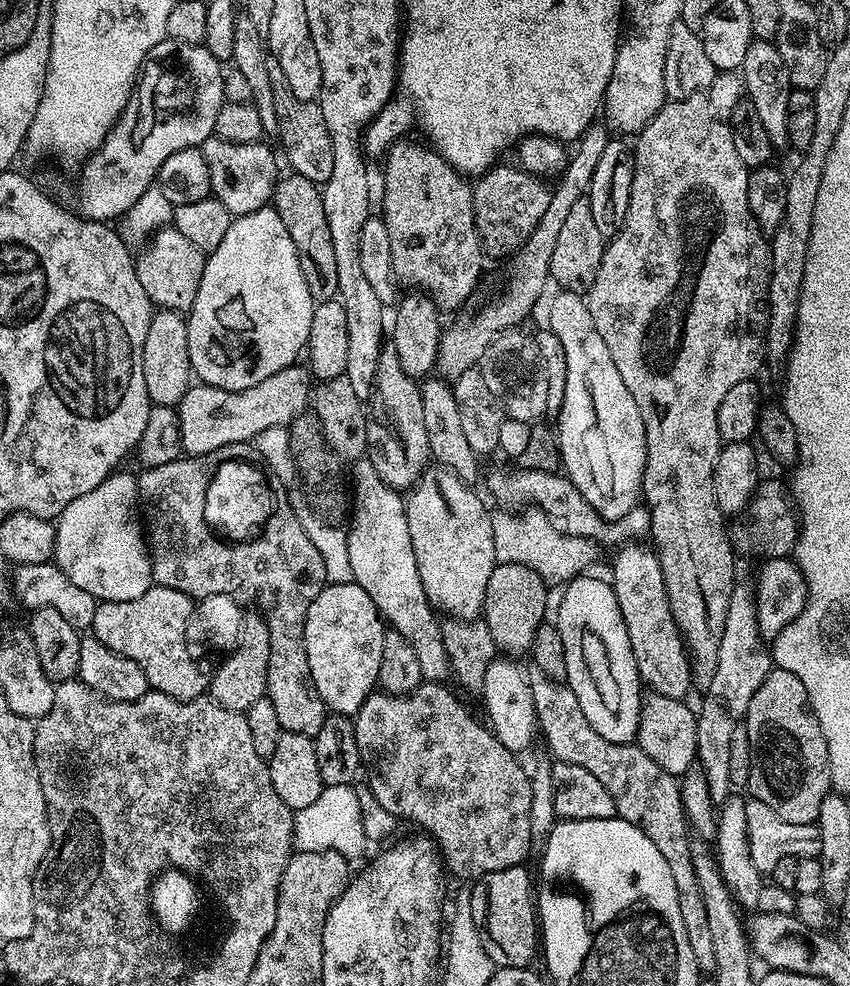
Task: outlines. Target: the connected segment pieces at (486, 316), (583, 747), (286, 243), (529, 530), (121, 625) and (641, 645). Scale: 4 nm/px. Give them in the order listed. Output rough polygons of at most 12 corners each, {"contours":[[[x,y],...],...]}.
{"contours":[[[610,132],[580,135],[550,206],[515,253],[508,292],[443,329],[435,371],[455,382],[523,325],[550,280],[558,233],[585,199]],[[527,674],[551,755],[586,766],[658,846],[701,969],[715,965],[677,777],[606,742],[567,683]],[[275,208],[235,217],[186,314],[195,379],[301,359],[314,301]],[[540,509],[491,513],[499,564],[562,586],[598,556]],[[153,586],[99,601],[90,632],[138,662],[151,691],[193,700],[193,597]],[[617,552],[610,583],[640,679],[684,700],[692,661],[660,559]]]}

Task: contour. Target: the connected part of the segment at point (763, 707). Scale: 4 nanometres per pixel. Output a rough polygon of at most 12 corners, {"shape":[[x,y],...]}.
{"shape":[[772,667],[742,721],[751,799],[815,824],[828,743],[798,674]]}

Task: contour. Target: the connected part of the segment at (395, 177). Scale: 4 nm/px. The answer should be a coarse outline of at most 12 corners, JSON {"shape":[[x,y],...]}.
{"shape":[[397,140],[382,218],[401,285],[452,312],[486,261],[473,185]]}

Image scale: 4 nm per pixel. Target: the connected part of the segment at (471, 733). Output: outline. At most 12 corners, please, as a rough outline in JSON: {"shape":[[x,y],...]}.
{"shape":[[440,682],[373,691],[360,763],[467,882],[525,863],[532,782]]}

